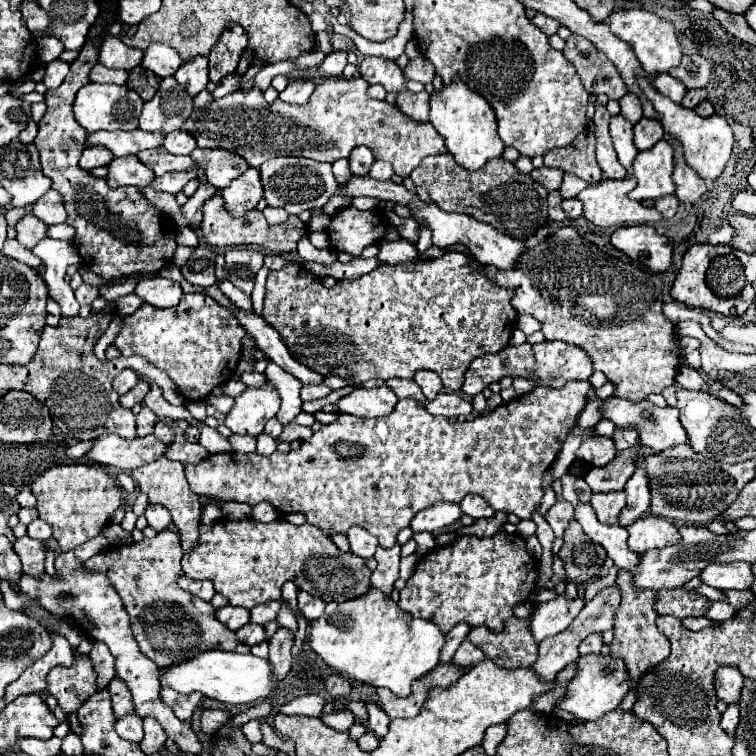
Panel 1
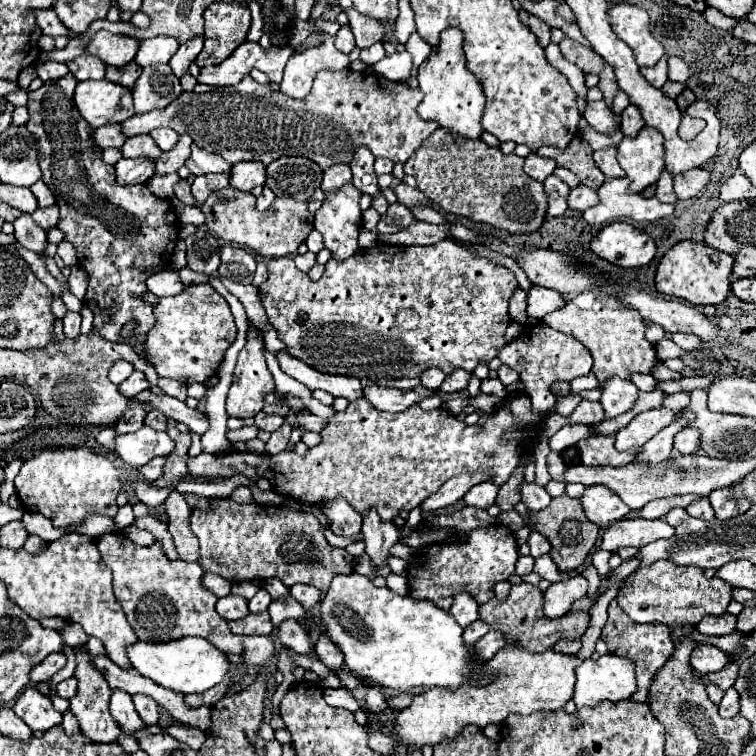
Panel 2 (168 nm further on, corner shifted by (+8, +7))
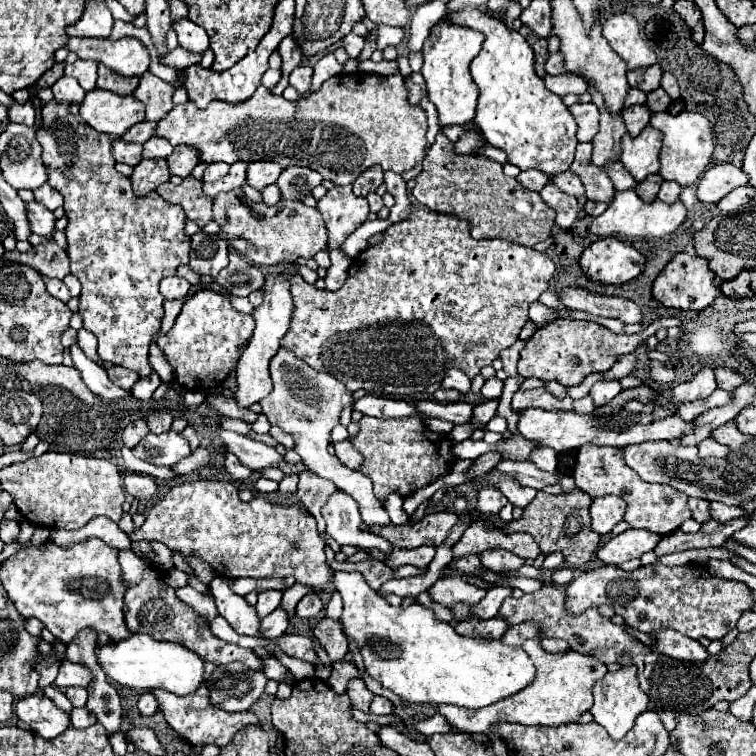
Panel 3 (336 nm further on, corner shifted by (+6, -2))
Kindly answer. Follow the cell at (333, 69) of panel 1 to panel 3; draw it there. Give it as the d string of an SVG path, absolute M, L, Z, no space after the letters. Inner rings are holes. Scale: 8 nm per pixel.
M350 32L346 38L342 38L342 44L344 44L350 58L358 58L358 54L362 52L362 46L364 46L364 38Z

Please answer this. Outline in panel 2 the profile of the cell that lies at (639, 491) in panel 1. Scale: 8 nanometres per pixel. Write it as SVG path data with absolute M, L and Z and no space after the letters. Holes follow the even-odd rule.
M676 419L672 425L668 425L664 431L656 433L642 449L644 453L638 455L638 463L650 463L650 465L656 465L664 459L670 457L670 451L672 451L672 445L674 445L674 435L688 427L688 419Z

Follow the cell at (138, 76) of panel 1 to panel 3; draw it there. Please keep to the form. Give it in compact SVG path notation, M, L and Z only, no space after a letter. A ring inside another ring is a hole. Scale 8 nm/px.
M100 64L98 68L98 88L104 88L104 90L110 90L114 94L120 94L120 96L130 96L136 86L138 86L138 78L132 76L132 78L126 78L126 76L120 76L112 70L108 70L106 66Z

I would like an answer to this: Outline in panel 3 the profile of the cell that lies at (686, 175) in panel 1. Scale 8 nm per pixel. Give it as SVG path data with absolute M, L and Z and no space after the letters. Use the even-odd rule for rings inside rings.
M714 164L712 168L708 168L702 176L702 180L698 182L696 194L700 202L710 202L716 204L722 200L722 196L726 196L730 190L734 190L736 186L748 184L748 176L734 164Z

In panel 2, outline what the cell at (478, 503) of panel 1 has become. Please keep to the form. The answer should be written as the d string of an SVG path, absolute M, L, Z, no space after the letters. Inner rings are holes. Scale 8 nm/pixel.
M492 481L474 485L466 495L464 495L464 503L472 505L472 507L480 507L480 509L488 509L494 505L498 495L498 487Z

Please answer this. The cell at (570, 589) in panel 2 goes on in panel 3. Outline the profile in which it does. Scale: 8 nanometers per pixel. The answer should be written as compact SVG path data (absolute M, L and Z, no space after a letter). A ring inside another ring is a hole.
M648 564L632 572L624 572L616 566L602 566L598 570L582 572L566 586L564 608L568 614L578 616L588 606L608 604L624 622L644 634L656 634L658 630L672 628L688 638L720 640L738 622L744 610L750 610L754 600L750 588L736 580L720 580L708 574L706 566L660 566Z

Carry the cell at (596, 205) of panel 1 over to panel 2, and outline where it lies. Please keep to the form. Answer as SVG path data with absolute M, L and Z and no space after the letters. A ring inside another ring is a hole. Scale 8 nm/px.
M610 179L600 189L600 203L584 211L584 219L590 225L602 225L618 219L632 221L658 221L662 217L672 215L674 205L666 205L656 197L642 197L640 193L630 193L630 181Z

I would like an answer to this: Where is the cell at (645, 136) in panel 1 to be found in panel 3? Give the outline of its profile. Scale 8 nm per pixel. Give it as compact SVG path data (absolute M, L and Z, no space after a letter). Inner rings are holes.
M642 104L642 106L630 106L630 108L624 108L622 110L622 118L624 118L624 124L626 124L626 130L632 138L636 138L640 134L640 130L644 126L648 126L648 120L650 120L650 110Z

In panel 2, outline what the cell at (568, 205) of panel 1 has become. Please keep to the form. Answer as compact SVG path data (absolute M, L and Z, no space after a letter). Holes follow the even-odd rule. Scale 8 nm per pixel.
M578 185L570 191L570 197L568 197L568 207L570 209L576 209L576 211L586 211L588 207L594 207L598 205L598 193L588 189L586 185Z

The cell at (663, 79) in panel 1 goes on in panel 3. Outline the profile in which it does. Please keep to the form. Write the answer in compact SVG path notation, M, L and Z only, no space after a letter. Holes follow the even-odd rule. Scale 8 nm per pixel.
M658 64L644 68L644 70L630 70L628 72L628 84L632 88L640 88L644 92L660 88L660 80L662 80L662 68Z

